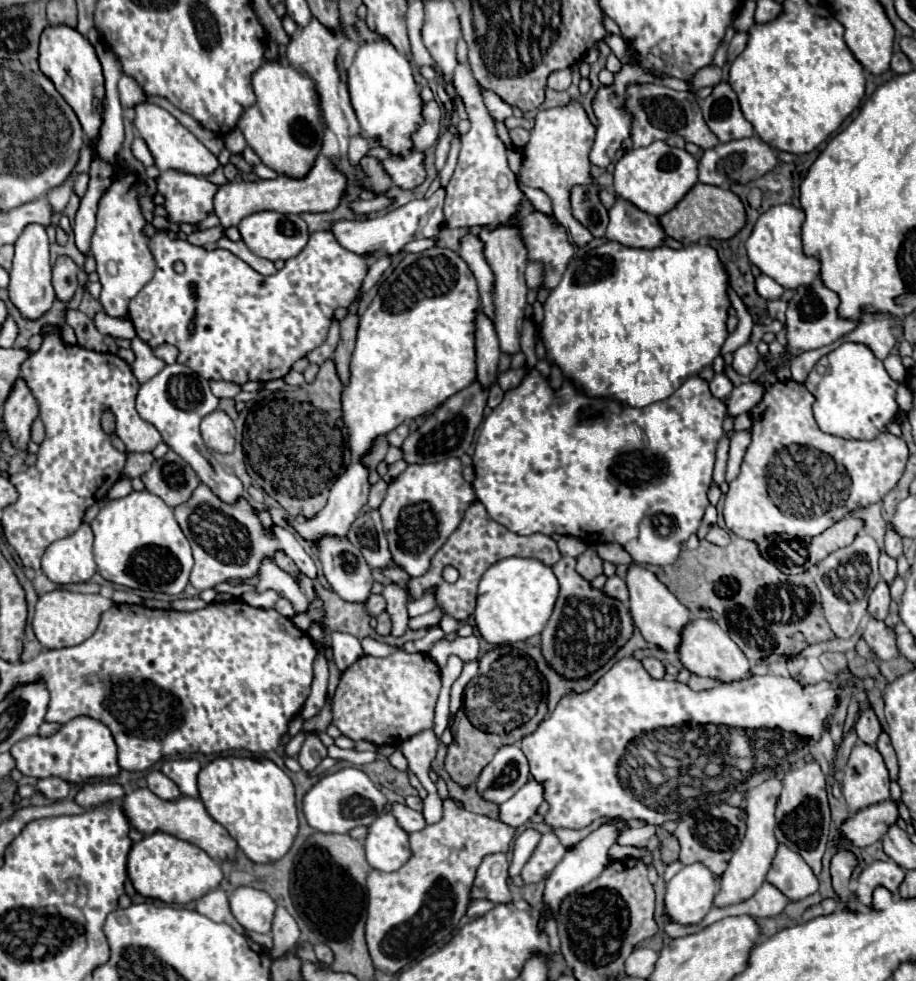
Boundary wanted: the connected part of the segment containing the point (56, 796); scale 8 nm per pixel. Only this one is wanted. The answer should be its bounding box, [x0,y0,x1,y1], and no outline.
[37,776,69,800]

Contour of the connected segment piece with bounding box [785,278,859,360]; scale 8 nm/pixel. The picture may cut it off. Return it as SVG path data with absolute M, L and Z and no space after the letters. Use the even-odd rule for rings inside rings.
M815 278L813 282L795 288L793 298L787 304L787 320L785 320L785 330L787 330L787 346L785 346L785 356L789 360L793 360L795 356L807 352L807 350L815 350L827 344L833 344L841 338L845 338L851 330L857 328L859 320L849 320L849 318L841 318L837 312L839 306L839 296L829 290L821 278Z

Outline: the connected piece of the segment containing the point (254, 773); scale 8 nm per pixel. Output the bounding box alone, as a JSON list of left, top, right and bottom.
[197,756,299,862]

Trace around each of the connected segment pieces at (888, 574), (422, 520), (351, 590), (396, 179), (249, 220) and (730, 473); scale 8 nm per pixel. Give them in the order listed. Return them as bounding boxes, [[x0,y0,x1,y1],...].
[[879,550,897,584],[379,458,475,578],[315,538,373,604],[383,152,425,188],[237,212,309,262],[727,430,751,482]]

